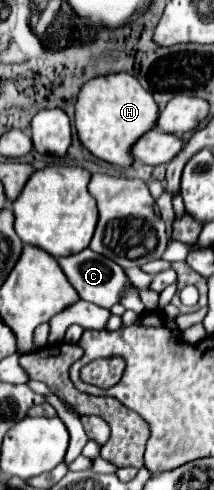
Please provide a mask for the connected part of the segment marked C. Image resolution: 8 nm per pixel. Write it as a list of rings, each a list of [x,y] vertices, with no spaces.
[[[85,248],[77,254],[71,254],[71,256],[63,256],[63,258],[57,258],[59,266],[63,268],[65,276],[69,278],[69,284],[75,288],[75,292],[79,294],[81,300],[87,300],[87,302],[93,302],[101,308],[111,308],[113,304],[119,302],[121,298],[121,292],[123,288],[129,284],[129,278],[125,276],[123,268],[113,264],[113,260]]]

